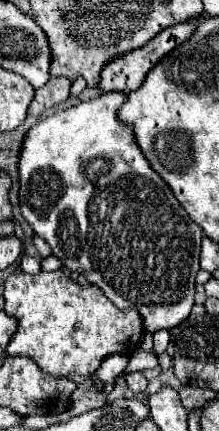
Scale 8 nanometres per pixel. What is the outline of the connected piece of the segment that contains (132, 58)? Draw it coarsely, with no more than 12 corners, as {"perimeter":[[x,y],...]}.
{"perimeter":[[198,20],[162,30],[110,60],[100,92],[138,90],[148,70],[186,42]]}

